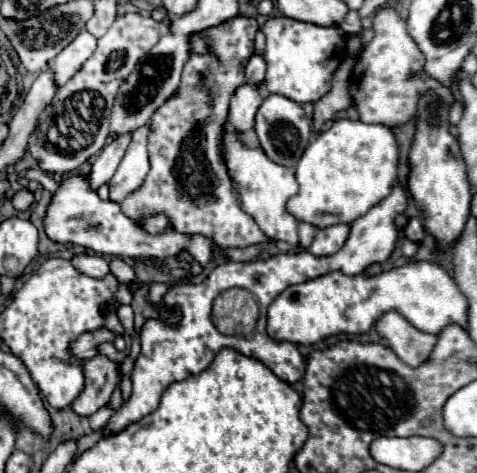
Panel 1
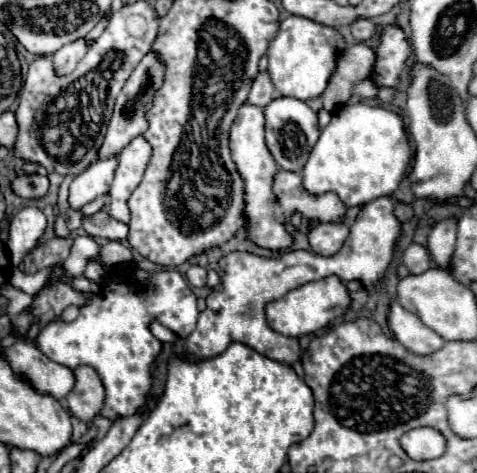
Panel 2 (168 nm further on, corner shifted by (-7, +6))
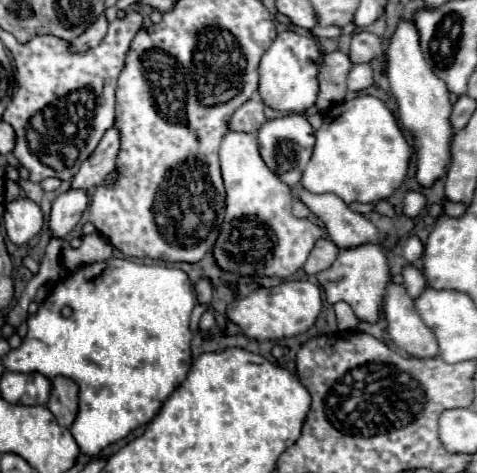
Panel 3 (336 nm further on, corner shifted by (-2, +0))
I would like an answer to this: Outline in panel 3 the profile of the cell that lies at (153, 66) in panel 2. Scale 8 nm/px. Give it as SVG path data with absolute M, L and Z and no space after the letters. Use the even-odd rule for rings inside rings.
M109 129L97 149L89 155L89 159L81 165L77 175L71 181L71 189L91 189L115 169L115 157L119 153L119 135L115 129Z

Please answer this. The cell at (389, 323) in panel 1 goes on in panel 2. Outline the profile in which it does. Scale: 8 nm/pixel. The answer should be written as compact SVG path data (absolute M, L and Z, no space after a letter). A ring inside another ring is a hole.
M396 299L390 305L388 327L392 329L394 337L416 355L430 355L436 349L442 349L446 343L438 333L428 329L414 313L408 313Z

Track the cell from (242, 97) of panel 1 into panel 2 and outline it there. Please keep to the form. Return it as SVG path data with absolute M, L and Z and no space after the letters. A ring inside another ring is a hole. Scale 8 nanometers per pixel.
M244 103L238 109L238 117L232 123L232 131L230 131L230 149L232 149L232 159L238 165L238 171L246 187L246 217L250 225L250 239L256 245L272 251L290 247L292 237L286 233L282 221L278 219L274 193L272 193L272 177L278 171L278 165L264 143L264 109L248 103Z

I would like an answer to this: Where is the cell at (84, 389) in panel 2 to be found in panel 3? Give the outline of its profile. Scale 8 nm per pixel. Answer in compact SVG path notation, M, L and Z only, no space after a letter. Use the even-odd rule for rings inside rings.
M67 377L51 379L51 397L47 409L55 415L61 427L71 427L77 415L77 395L79 387Z

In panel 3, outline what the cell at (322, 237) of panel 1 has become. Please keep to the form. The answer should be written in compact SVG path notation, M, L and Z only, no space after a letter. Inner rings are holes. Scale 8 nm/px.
M329 239L317 241L311 255L309 255L309 259L307 259L307 263L305 263L305 267L303 267L303 271L307 275L317 275L319 271L331 267L337 253L339 253L339 249L337 249L337 245L333 241L329 241Z

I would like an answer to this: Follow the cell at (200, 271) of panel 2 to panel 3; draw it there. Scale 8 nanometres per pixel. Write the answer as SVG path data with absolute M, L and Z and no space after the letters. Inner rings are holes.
M201 279L201 281L197 283L195 291L197 291L197 303L201 303L201 305L211 305L211 285L209 285L209 281Z

